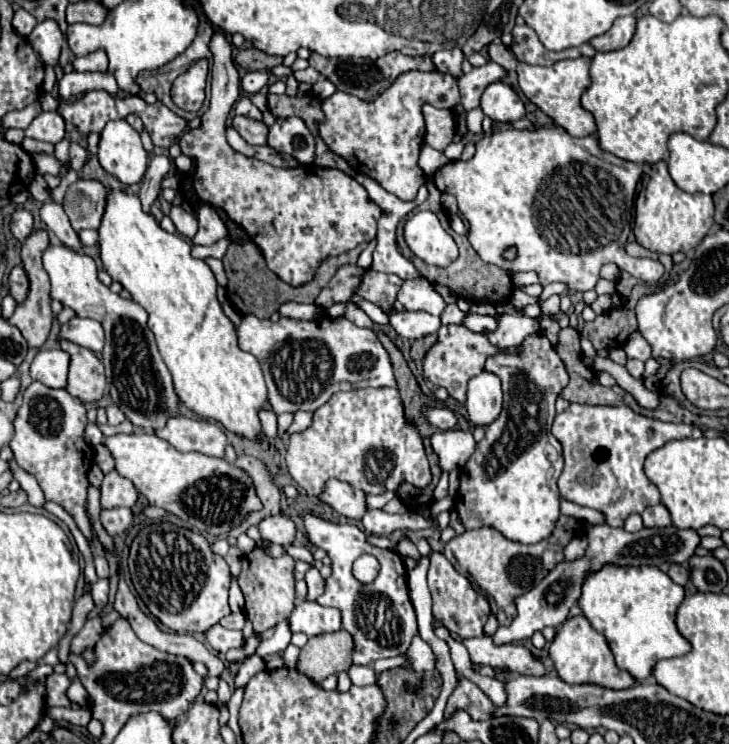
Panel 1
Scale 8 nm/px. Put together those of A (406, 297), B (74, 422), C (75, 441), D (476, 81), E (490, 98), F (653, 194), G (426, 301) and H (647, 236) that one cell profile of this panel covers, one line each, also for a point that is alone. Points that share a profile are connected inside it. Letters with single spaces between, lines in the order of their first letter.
A G
B C
D
E
F H

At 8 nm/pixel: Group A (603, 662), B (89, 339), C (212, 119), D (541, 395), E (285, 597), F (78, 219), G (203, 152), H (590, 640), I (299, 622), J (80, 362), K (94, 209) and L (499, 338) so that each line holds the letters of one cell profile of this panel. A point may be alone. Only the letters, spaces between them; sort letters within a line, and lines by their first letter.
A H
B
C G
D
E
F K
I
J
L

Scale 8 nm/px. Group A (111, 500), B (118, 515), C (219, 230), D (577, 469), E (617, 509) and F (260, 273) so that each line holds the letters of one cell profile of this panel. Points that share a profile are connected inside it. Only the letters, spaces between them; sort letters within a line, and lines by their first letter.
A
B
C
D E
F

